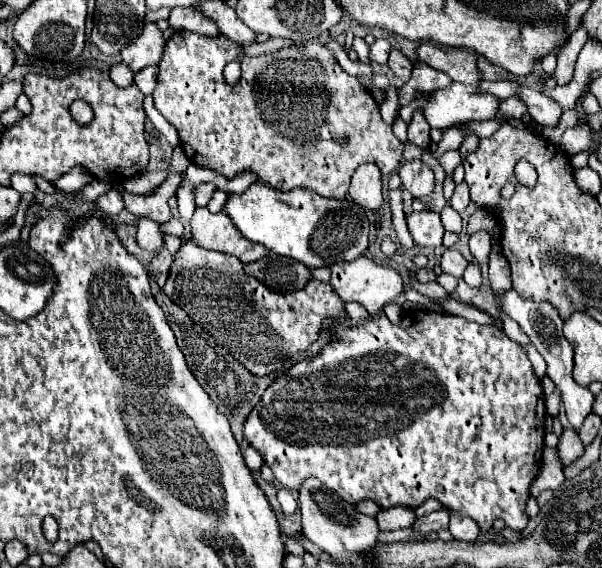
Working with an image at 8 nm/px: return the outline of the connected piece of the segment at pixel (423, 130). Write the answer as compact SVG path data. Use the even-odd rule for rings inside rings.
M415 110L415 112L413 112L413 118L411 118L411 122L409 122L409 142L415 144L415 146L419 146L419 148L431 150L431 148L429 148L429 142L431 142L429 130L431 130L431 126L425 122L423 112Z

